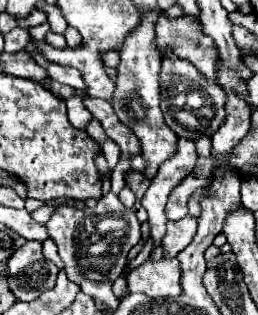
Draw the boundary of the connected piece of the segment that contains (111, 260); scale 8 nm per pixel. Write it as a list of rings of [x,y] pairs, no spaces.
[[[108,191],[94,209],[56,207],[46,227],[58,245],[68,279],[72,279],[72,283],[76,283],[82,293],[94,299],[98,299],[98,283],[112,283],[116,277],[120,277],[128,251],[142,241],[140,221],[136,219],[134,211],[120,205],[118,195],[112,191]]]

